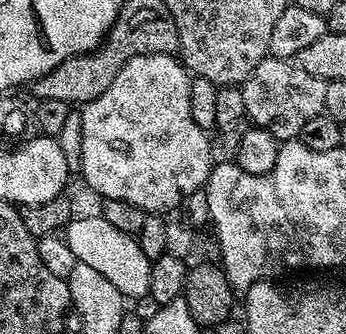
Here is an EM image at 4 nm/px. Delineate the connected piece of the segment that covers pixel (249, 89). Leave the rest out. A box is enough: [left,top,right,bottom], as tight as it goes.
[242,54,326,142]

